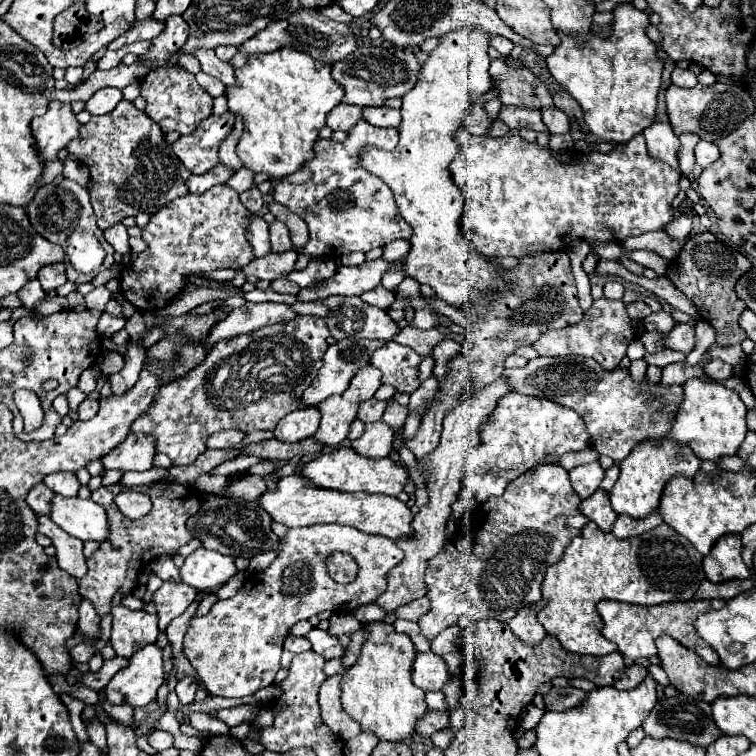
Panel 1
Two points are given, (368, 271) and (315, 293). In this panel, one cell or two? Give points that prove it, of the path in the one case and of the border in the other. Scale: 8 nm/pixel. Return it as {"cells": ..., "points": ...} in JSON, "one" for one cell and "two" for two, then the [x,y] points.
{"cells":"one","points":[[364,281]]}

